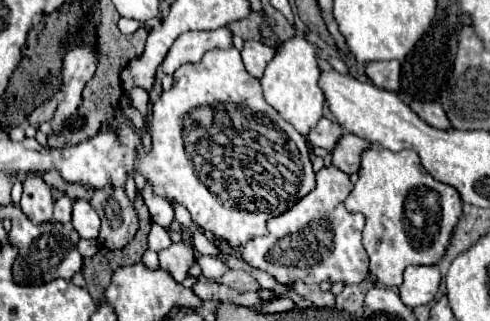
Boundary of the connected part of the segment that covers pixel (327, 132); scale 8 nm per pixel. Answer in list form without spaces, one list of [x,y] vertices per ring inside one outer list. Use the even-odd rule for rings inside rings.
[[[321,117],[319,123],[315,125],[315,129],[309,131],[307,141],[309,141],[313,147],[323,147],[323,149],[327,149],[327,151],[331,153],[331,149],[333,149],[335,143],[337,143],[337,139],[341,137],[341,133],[343,133],[343,129],[341,129],[335,121],[329,121],[329,119]]]

